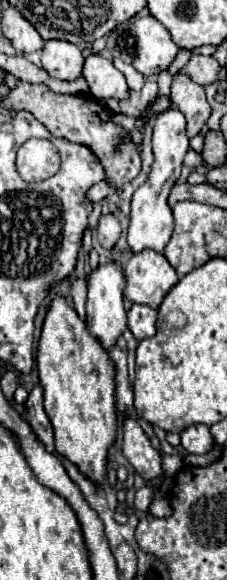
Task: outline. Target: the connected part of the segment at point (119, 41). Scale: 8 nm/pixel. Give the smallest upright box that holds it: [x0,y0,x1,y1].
[107,16,179,76]

